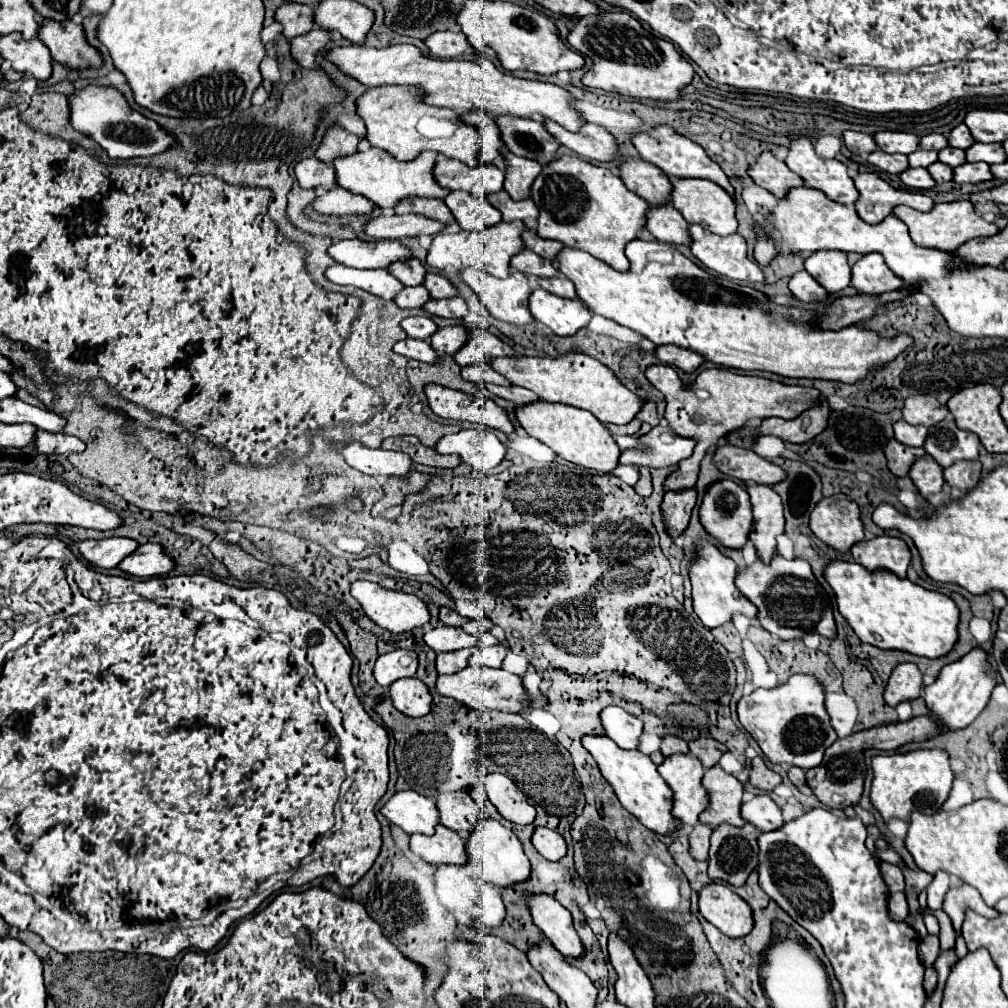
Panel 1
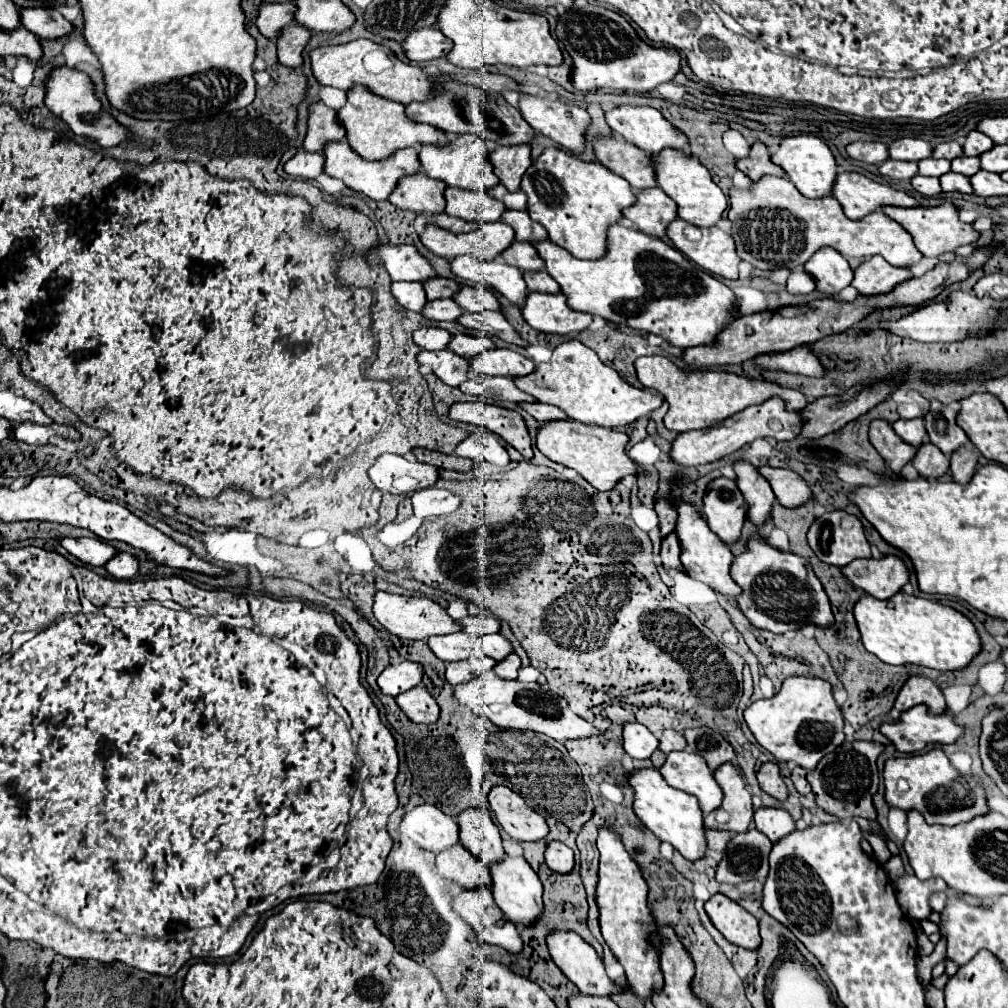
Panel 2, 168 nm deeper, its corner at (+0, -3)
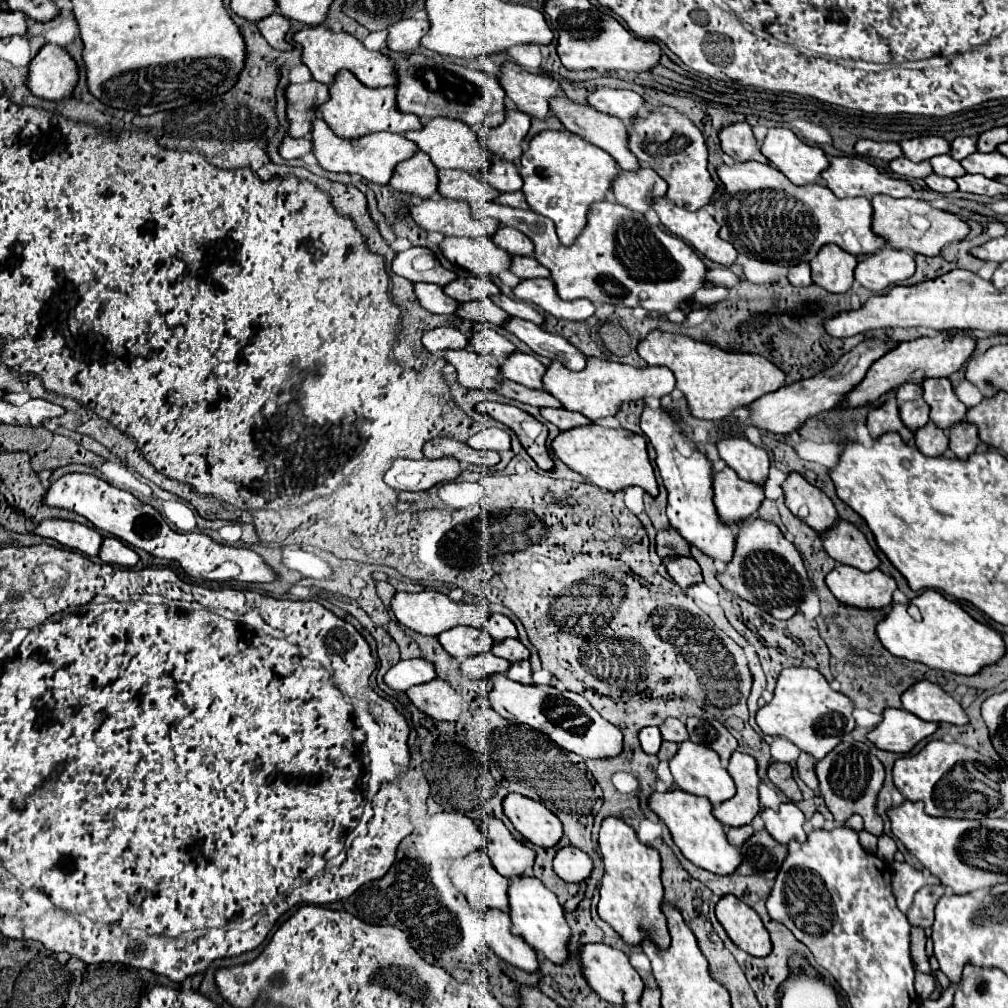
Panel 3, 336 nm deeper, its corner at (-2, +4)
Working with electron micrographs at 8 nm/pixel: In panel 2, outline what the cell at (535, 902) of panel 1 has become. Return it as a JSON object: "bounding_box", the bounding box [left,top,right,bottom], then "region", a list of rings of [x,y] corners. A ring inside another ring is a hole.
{"bounding_box":[547,932,625,996],"region":[[[553,932],[547,938],[547,946],[549,946],[549,952],[551,952],[553,962],[579,988],[581,994],[587,994],[587,996],[613,996],[613,994],[625,992],[623,986],[615,984],[607,976],[603,960],[597,956],[597,952],[579,934],[575,934],[575,932]]]}

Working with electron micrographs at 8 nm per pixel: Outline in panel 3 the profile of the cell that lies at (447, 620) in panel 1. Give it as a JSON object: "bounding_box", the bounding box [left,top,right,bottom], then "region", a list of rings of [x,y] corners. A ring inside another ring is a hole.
{"bounding_box":[485,613,517,641],"region":[[[491,613],[489,621],[485,623],[485,631],[495,639],[495,641],[503,641],[507,637],[517,637],[517,629],[513,625],[513,621],[501,613]]]}

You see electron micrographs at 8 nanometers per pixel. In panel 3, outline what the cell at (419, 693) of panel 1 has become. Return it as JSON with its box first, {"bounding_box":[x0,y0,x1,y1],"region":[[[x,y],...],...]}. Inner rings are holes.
{"bounding_box":[407,679,461,721],"region":[[[443,679],[413,685],[407,691],[407,697],[419,711],[437,721],[455,721],[461,711],[461,695]]]}

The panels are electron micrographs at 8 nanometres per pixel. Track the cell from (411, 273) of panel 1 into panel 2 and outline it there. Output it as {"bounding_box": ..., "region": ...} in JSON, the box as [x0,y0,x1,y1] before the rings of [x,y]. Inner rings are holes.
{"bounding_box":[423,278,459,300],"region":[[[431,278],[423,282],[427,298],[429,300],[443,300],[443,298],[453,298],[455,292],[459,292],[459,282],[447,280],[447,278]]]}

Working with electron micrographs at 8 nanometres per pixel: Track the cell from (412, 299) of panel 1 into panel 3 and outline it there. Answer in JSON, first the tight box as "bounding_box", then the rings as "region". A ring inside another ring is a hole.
{"bounding_box":[455,299,507,327],"region":[[[489,299],[459,303],[455,315],[459,315],[461,319],[473,319],[473,321],[489,323],[493,327],[501,325],[501,321],[505,321],[505,317],[507,317],[507,313],[503,309],[497,309],[497,305],[493,305],[493,301],[489,301]]]}

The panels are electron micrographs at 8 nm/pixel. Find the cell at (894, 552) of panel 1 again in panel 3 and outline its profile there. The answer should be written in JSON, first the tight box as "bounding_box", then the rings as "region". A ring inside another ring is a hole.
{"bounding_box":[825,563,897,607],"region":[[[843,563],[825,577],[825,583],[841,603],[853,607],[887,607],[897,589],[895,579],[881,573],[881,569],[861,573]]]}

